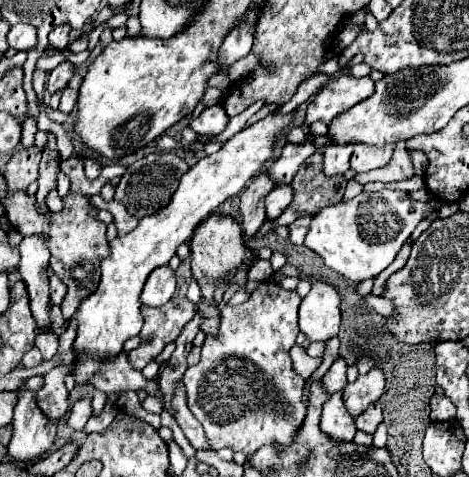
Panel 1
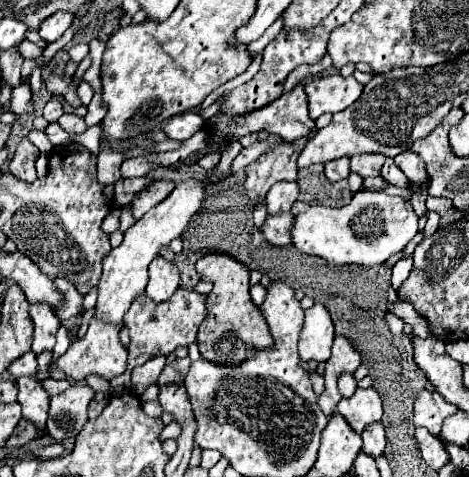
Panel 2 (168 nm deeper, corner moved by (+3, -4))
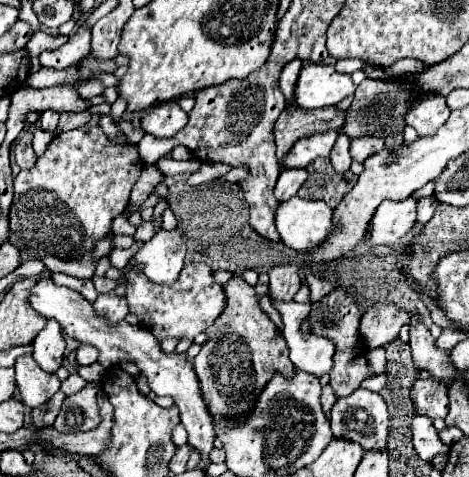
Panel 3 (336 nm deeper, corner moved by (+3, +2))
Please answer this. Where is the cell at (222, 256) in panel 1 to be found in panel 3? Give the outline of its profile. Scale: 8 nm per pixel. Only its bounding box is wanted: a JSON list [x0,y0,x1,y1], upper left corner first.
[194,277,294,423]

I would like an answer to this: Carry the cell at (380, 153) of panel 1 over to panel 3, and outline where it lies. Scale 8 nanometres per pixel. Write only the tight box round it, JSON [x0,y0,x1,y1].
[350,137,384,163]

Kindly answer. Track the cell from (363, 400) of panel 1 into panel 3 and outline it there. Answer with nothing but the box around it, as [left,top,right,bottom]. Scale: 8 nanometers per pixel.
[332,389,388,451]

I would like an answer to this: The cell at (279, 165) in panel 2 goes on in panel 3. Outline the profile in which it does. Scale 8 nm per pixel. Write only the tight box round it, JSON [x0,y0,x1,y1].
[274,107,346,161]

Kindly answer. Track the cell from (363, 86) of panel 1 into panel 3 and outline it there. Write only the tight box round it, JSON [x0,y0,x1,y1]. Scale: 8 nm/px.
[294,63,356,109]

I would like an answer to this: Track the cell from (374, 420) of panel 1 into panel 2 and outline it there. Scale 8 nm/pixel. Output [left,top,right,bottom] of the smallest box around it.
[362,421,386,457]

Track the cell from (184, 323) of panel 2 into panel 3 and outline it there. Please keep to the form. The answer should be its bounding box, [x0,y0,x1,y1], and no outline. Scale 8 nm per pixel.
[122,263,228,341]

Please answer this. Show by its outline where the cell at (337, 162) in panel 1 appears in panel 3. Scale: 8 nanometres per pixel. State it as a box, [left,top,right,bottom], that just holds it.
[330,133,352,173]

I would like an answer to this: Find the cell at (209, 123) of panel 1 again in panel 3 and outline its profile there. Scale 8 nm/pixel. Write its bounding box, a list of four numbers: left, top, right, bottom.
[142,101,188,137]

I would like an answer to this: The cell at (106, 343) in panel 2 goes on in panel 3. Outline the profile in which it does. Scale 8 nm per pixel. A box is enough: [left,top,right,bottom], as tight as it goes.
[94,291,128,321]

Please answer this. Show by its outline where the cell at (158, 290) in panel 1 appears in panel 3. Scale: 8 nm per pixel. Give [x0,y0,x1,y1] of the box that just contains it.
[130,229,186,285]

